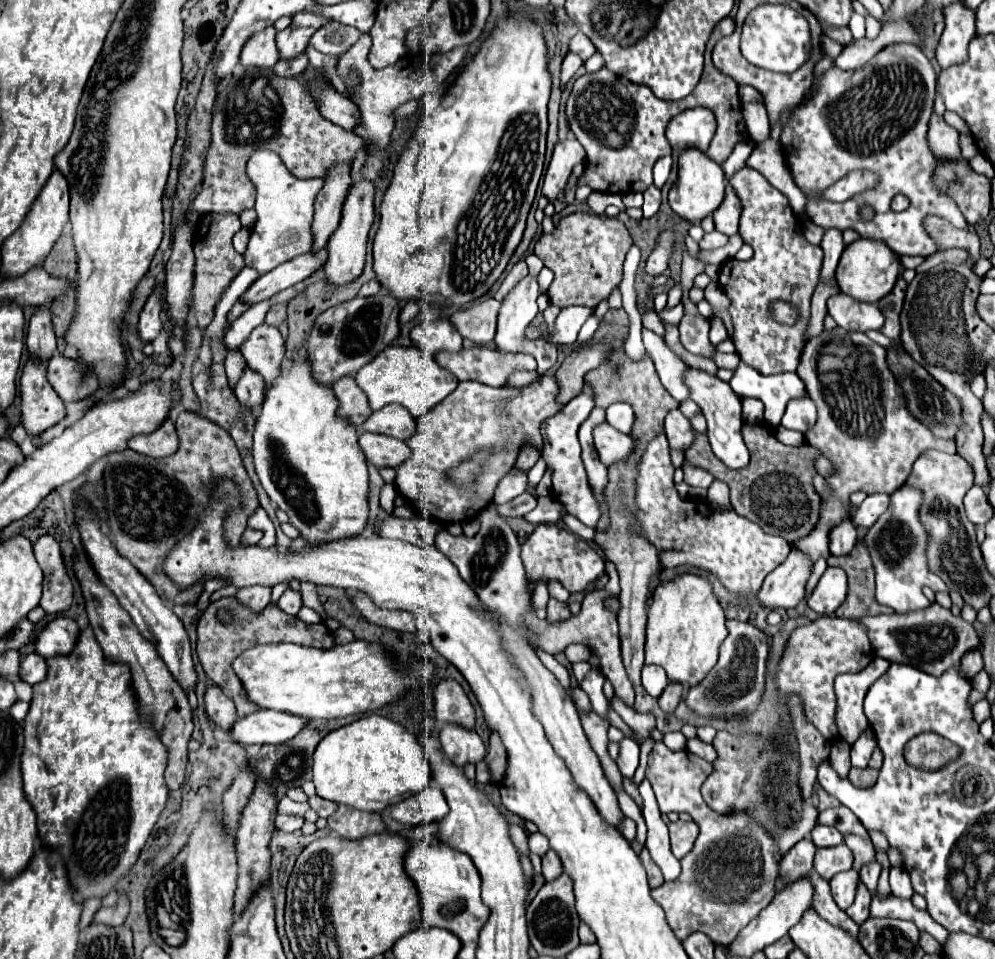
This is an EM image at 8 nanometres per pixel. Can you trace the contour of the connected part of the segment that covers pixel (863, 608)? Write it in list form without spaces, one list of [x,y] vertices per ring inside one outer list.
[[[860,540],[852,554],[848,556],[830,556],[828,566],[842,568],[848,574],[848,596],[844,604],[834,612],[838,618],[852,618],[860,620],[864,616],[878,616],[878,614],[892,614],[894,610],[886,606],[878,606],[874,602],[874,574],[872,562],[866,554],[866,546]]]

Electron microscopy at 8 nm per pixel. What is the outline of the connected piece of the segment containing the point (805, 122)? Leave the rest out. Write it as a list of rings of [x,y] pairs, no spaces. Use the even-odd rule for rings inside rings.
[[[890,44],[856,72],[842,72],[834,66],[834,70],[828,70],[822,76],[822,82],[818,84],[818,94],[814,94],[814,98],[806,102],[802,110],[798,110],[798,118],[794,118],[794,122],[786,126],[786,134],[782,134],[782,146],[786,146],[786,164],[792,172],[794,182],[808,196],[806,214],[814,224],[822,228],[838,228],[838,230],[852,228],[862,238],[884,240],[900,256],[904,254],[930,256],[938,252],[938,244],[932,240],[932,236],[924,228],[924,218],[928,214],[934,214],[950,222],[954,228],[968,226],[958,204],[948,194],[938,190],[934,180],[936,158],[928,146],[926,132],[928,132],[928,120],[934,112],[936,80],[938,80],[938,74],[934,72],[932,62],[916,44]],[[852,170],[870,170],[880,178],[880,182],[872,190],[860,192],[856,198],[850,198],[842,204],[818,202],[814,198],[814,190],[826,190],[828,186],[832,186]],[[894,194],[908,194],[910,208],[906,212],[890,210],[890,202]],[[862,204],[870,204],[876,210],[874,220],[864,222],[858,216],[858,208]]]

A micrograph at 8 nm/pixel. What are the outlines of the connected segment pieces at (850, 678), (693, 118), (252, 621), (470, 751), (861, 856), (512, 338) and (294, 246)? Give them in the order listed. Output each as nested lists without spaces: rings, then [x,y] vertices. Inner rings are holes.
[[[874,658],[866,670],[858,674],[840,674],[835,678],[836,698],[838,698],[838,728],[840,736],[854,744],[862,732],[868,728],[868,718],[864,714],[864,698],[868,688],[886,674],[890,662],[884,658]]]
[[[690,108],[678,114],[666,130],[666,138],[676,150],[684,148],[700,148],[708,150],[710,140],[716,132],[716,118],[708,108]]]
[[[234,596],[220,598],[220,600],[212,602],[198,622],[198,646],[196,646],[198,660],[200,660],[206,676],[234,700],[238,716],[254,712],[256,706],[250,706],[250,702],[246,702],[246,694],[242,690],[240,680],[236,678],[236,674],[232,670],[232,662],[244,650],[258,646],[258,644],[270,644],[270,642],[294,642],[294,644],[312,646],[312,648],[326,648],[326,626],[322,622],[320,624],[304,624],[296,616],[284,614],[284,610],[280,610],[278,604],[268,604],[262,612],[252,614],[252,610],[246,608],[244,604],[240,604],[238,598],[234,598]],[[222,606],[230,608],[234,612],[234,620],[230,624],[216,622],[216,610]]]
[[[458,724],[442,726],[440,744],[442,744],[442,750],[448,754],[448,758],[458,766],[464,766],[466,762],[476,764],[486,754],[486,746],[480,740],[480,736],[474,730]]]
[[[838,806],[832,810],[820,812],[818,822],[832,824],[838,828],[838,832],[844,836],[846,846],[854,852],[854,870],[856,872],[860,872],[860,868],[864,864],[870,864],[876,860],[876,852],[874,852],[874,846],[872,846],[872,840],[870,840],[866,828],[862,826],[862,822],[858,822],[854,812],[848,810],[846,806]]]
[[[536,254],[526,256],[526,264],[530,268],[530,274],[520,280],[504,298],[498,314],[498,330],[494,342],[500,352],[524,352],[526,326],[538,314],[538,274],[544,264]]]
[[[256,150],[248,160],[248,176],[256,186],[256,212],[258,220],[252,226],[248,246],[244,250],[246,266],[258,270],[258,274],[266,274],[276,266],[306,254],[312,248],[312,216],[314,216],[314,200],[316,194],[322,190],[322,178],[296,178],[290,170],[282,164],[278,154],[270,150]]]

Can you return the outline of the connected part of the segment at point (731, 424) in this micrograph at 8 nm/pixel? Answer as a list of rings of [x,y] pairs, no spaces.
[[[688,368],[684,372],[684,384],[690,390],[690,398],[700,406],[702,414],[708,420],[708,438],[710,438],[710,446],[712,452],[716,454],[716,458],[720,458],[728,468],[744,468],[750,460],[748,448],[742,442],[742,434],[740,434],[740,426],[742,426],[742,418],[726,418],[726,406],[720,406],[720,402],[716,402],[716,396],[712,396],[712,388],[710,388],[710,380],[700,380],[700,370],[696,368]]]

